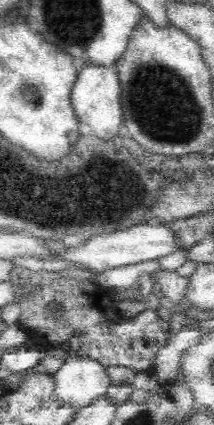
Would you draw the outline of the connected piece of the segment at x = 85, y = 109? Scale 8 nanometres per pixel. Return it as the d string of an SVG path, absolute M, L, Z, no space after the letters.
M89 60L77 62L76 76L70 85L69 99L76 120L80 124L79 134L95 134L97 137L111 137L123 132L120 110L120 85L114 64L105 66Z

